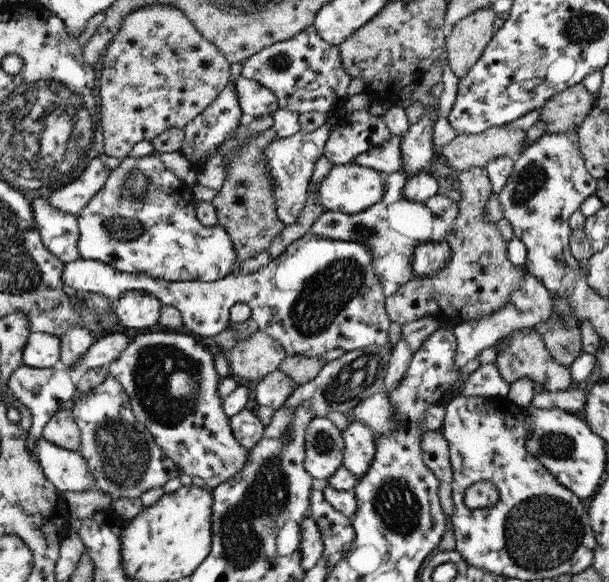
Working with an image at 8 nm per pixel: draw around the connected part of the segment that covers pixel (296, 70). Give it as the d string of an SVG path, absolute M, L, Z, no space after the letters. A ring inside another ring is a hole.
M312 25L290 40L264 47L260 52L248 57L243 61L240 74L269 88L276 95L279 108L296 112L298 115L320 112L330 116L339 112L342 103L348 98L347 90L352 80L340 62L338 47L322 40ZM310 82L316 82L318 88L305 89Z

